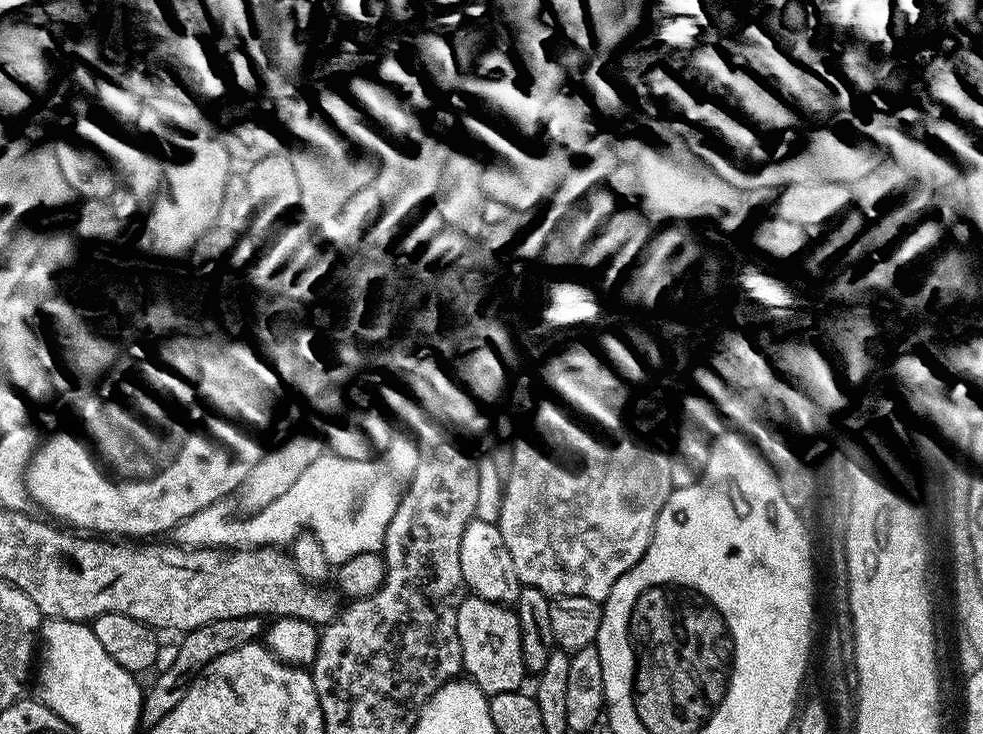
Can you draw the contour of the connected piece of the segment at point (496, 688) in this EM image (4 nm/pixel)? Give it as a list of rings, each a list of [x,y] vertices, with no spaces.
[[[471,586],[465,587],[458,602],[458,646],[460,660],[467,671],[473,672],[482,682],[482,686],[490,694],[514,692],[521,687],[518,652],[518,614],[511,603],[501,600],[497,596],[490,596]]]

